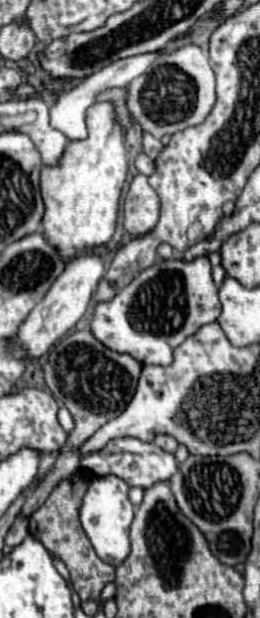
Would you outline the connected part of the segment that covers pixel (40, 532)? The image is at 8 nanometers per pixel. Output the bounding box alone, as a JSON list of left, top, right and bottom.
[29,469,115,601]

